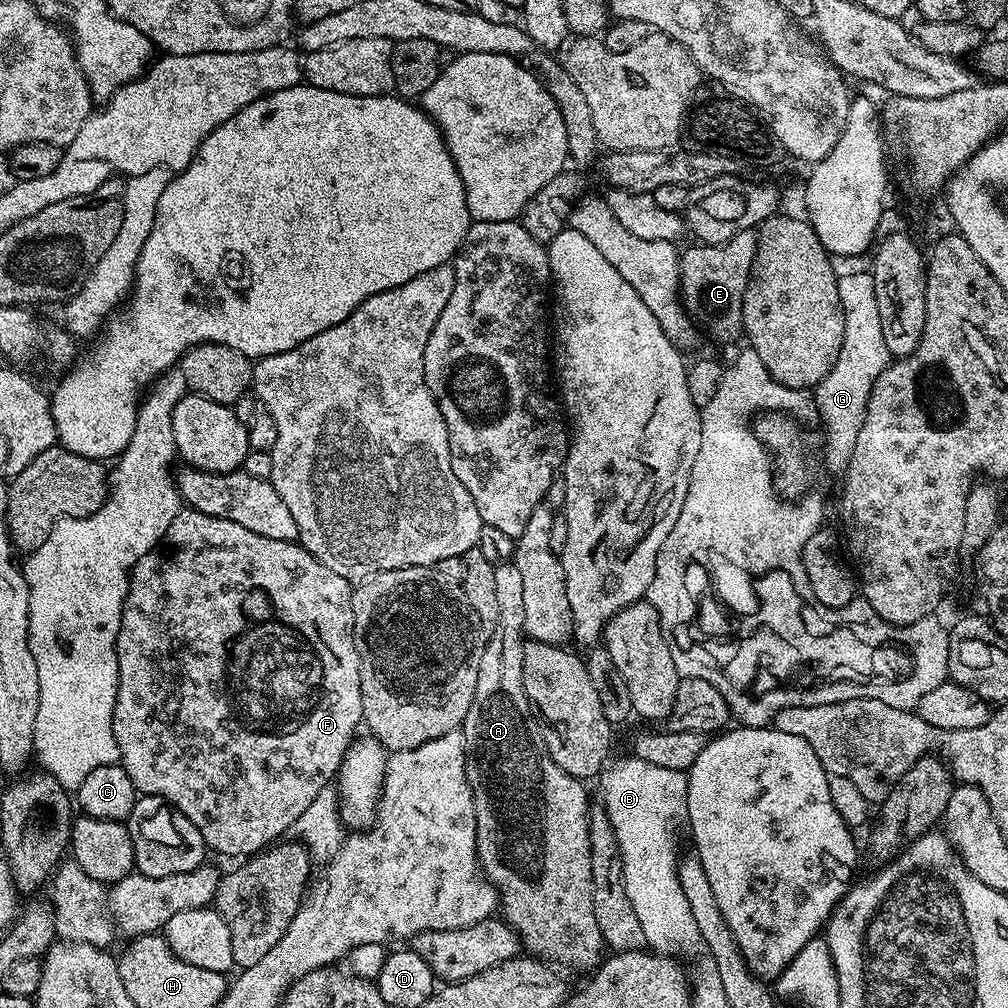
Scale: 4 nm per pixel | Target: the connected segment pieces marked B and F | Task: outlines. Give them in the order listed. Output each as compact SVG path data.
M637 758L609 763L598 777L600 792L604 795L602 807L610 818L610 826L618 838L620 857L622 858L622 874L626 882L626 895L630 897L630 906L634 906L634 914L638 914L638 922L646 934L646 945L666 956L679 957L680 947L688 936L688 928L693 927L690 914L690 902L686 902L686 894L682 894L682 882L678 882L676 865L676 836L668 829L668 820L675 816L683 817L686 812L685 801L688 799L688 778L683 771L667 769L665 766L652 765L648 761Z
M184 506L180 513L170 522L170 530L166 530L163 540L150 552L144 553L140 560L132 568L128 577L128 593L122 606L122 618L120 629L116 639L116 653L118 654L118 694L114 702L114 714L112 715L112 729L114 730L114 742L118 742L119 764L124 767L126 774L130 774L130 782L134 782L137 793L146 796L160 796L167 804L172 805L198 826L198 830L204 839L205 849L221 852L224 856L240 856L239 858L251 858L275 845L281 839L284 831L295 829L298 818L318 798L318 794L324 788L329 787L337 779L340 771L340 763L357 735L356 727L361 727L364 711L362 710L362 686L360 685L360 659L358 650L354 646L354 634L352 633L351 600L353 585L342 574L334 574L330 566L322 566L314 554L310 554L299 542L291 540L279 540L278 538L262 538L262 534L254 534L254 530L246 530L246 526L238 526L238 522L230 522L226 518L214 518L210 514L202 514L198 510Z

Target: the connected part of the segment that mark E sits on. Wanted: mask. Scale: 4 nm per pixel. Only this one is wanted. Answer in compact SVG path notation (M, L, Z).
M757 229L742 230L721 244L693 243L693 248L680 252L680 295L682 303L697 321L704 320L704 328L716 340L732 340L744 331L742 322L742 302L748 285L748 275L752 273L754 254L758 250Z

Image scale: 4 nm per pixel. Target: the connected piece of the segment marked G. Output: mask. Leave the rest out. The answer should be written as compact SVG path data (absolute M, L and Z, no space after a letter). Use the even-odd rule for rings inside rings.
M871 271L848 272L845 276L843 273L838 279L838 298L842 302L844 315L842 350L838 350L838 362L834 362L830 374L826 374L826 378L822 378L822 382L814 389L816 415L819 423L824 423L824 464L836 478L843 477L844 471L850 466L850 454L854 454L854 445L858 443L858 430L862 430L862 422L866 418L866 406L872 387L882 370L890 363L886 342L882 339L882 318L878 318L878 302L874 298L874 278Z

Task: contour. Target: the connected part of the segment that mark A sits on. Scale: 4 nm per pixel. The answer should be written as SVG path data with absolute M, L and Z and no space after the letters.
M501 562L495 565L494 591L498 597L498 614L494 617L495 623L493 624L500 624L494 625L492 637L483 641L484 652L478 658L478 686L474 686L474 702L470 702L470 710L462 725L466 778L474 798L474 814L476 815L476 857L480 860L480 871L483 872L484 877L491 884L496 885L499 899L502 901L502 912L504 908L502 919L517 933L525 953L543 958L556 966L565 964L568 968L592 970L601 963L606 952L606 945L598 930L598 922L594 920L594 906L592 905L592 859L590 858L590 829L588 828L590 803L588 804L588 792L584 789L587 787L585 781L566 774L566 770L562 770L562 766L558 766L554 758L550 758L541 725L534 715L532 705L528 703L526 686L522 678L522 654L526 643L524 634L526 610L522 595L522 574L518 574L515 563Z

